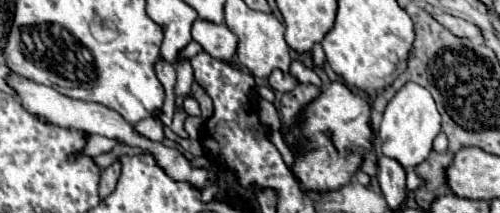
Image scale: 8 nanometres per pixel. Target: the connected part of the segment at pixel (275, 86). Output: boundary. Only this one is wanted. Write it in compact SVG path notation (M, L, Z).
M275 69L271 75L269 75L269 85L273 91L293 91L297 87L297 79L291 75L291 73L283 73L281 69Z

